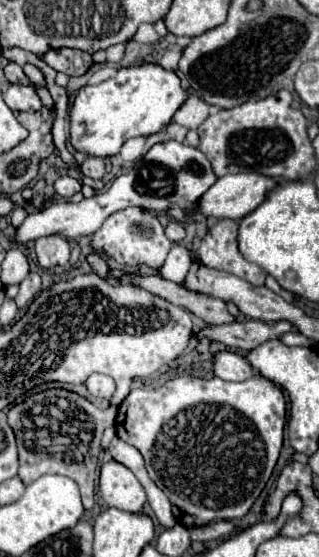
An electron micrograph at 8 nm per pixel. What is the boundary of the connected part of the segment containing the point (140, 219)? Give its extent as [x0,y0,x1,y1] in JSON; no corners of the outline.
[91,208,171,270]

